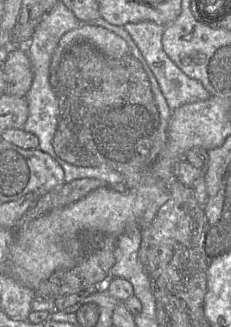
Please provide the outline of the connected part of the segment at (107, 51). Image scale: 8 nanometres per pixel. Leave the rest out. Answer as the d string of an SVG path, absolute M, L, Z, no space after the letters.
M82 24L79 28L65 33L59 40L57 48L52 55L49 82L55 91L56 74L64 51L78 42L86 42L95 47L108 58L119 59L130 54L127 42L114 32L95 25Z

